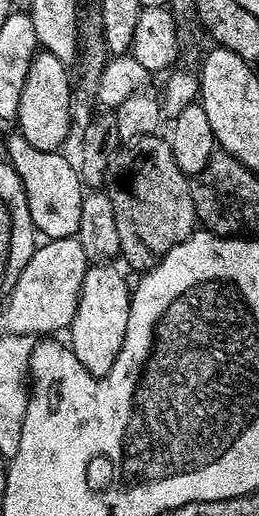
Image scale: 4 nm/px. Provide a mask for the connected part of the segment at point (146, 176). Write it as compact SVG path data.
M162 134L146 135L140 139L132 139L126 145L120 146L119 150L114 152L107 166L107 175L113 177L111 187L109 183L109 194L113 201L113 217L117 217L117 237L119 238L119 255L124 259L133 270L138 273L146 273L151 268L158 265L165 257L165 253L169 253L169 249L173 249L173 245L177 245L181 241L185 241L191 236L191 232L196 230L197 220L195 217L195 206L193 205L193 197L191 196L192 180L181 169L177 169L177 161L173 161L173 149L170 142L166 138L162 139Z

